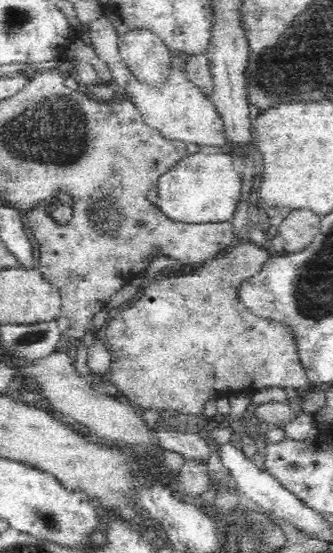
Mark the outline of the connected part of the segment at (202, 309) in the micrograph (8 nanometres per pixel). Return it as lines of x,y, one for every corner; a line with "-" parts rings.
243,243
237,246
229,247
227,249
229,257
215,256
213,261
213,267
211,265
204,265
195,271
195,273
187,273
187,275
179,275
179,277
165,277
165,279
159,279
159,281
153,281
145,287
143,295
129,307
129,309
118,310
113,315
113,319
107,325
107,331
105,339
107,339
107,345
109,345
109,352
113,356
113,361
110,367
111,379
119,393
127,395
136,406
143,407
144,410
157,410
157,411
175,411
177,414
195,415
203,417
203,407
205,407
205,401
209,399
229,398
230,395
236,394
239,390
249,390
251,393
261,391
267,387
294,387
296,390
301,390
311,385
309,378
307,377
305,366
301,363
301,356
299,356
300,343
292,327
287,322
274,320
273,318
264,318
253,314
248,308
245,308
239,302
237,298
237,291
239,291
239,285
257,275
261,271
261,266
267,261
269,253
267,250
261,249
254,243

